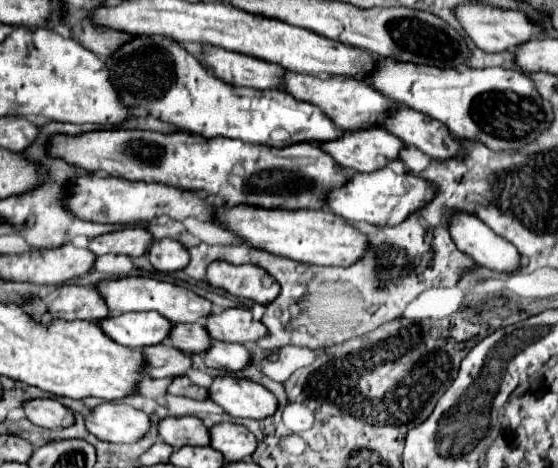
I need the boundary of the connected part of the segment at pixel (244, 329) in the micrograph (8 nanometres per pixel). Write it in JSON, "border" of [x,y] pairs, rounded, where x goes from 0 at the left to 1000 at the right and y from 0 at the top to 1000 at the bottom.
{"border":[[[405,658],[398,667],[380,667],[366,679],[366,701],[380,722],[401,731],[441,735],[477,718],[473,692],[455,684],[444,658]]]}

